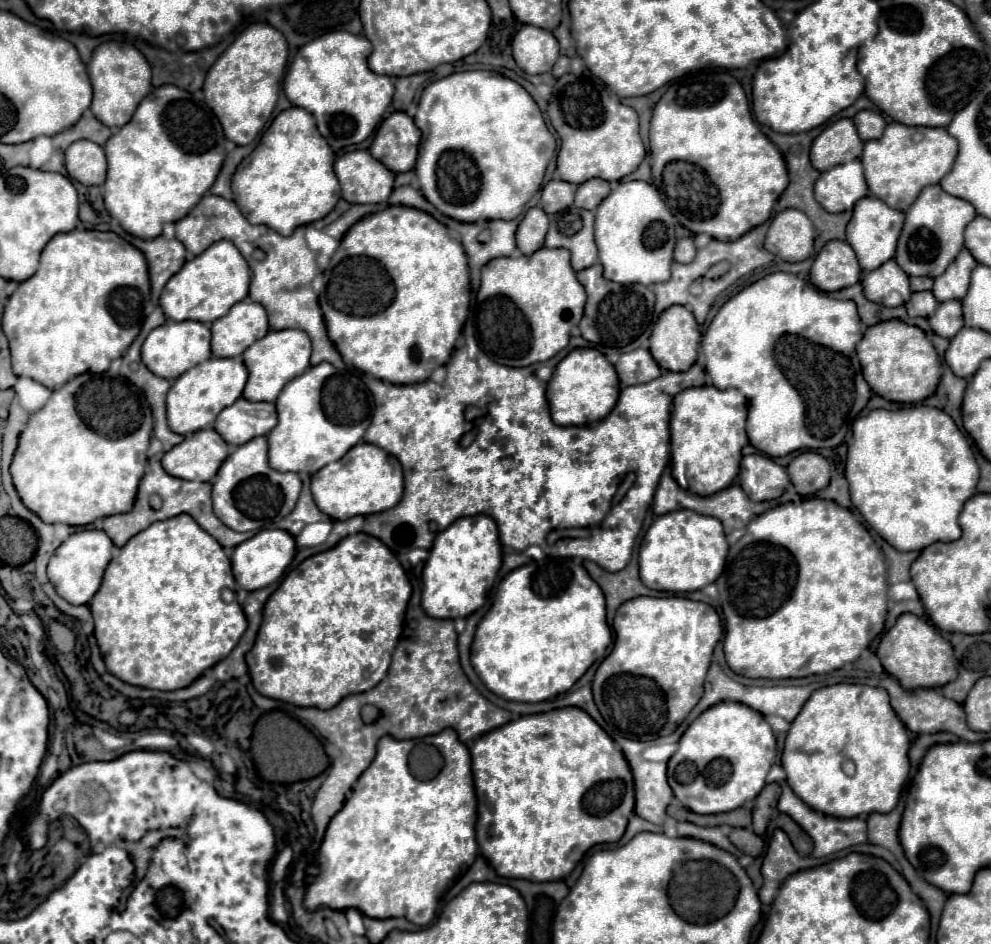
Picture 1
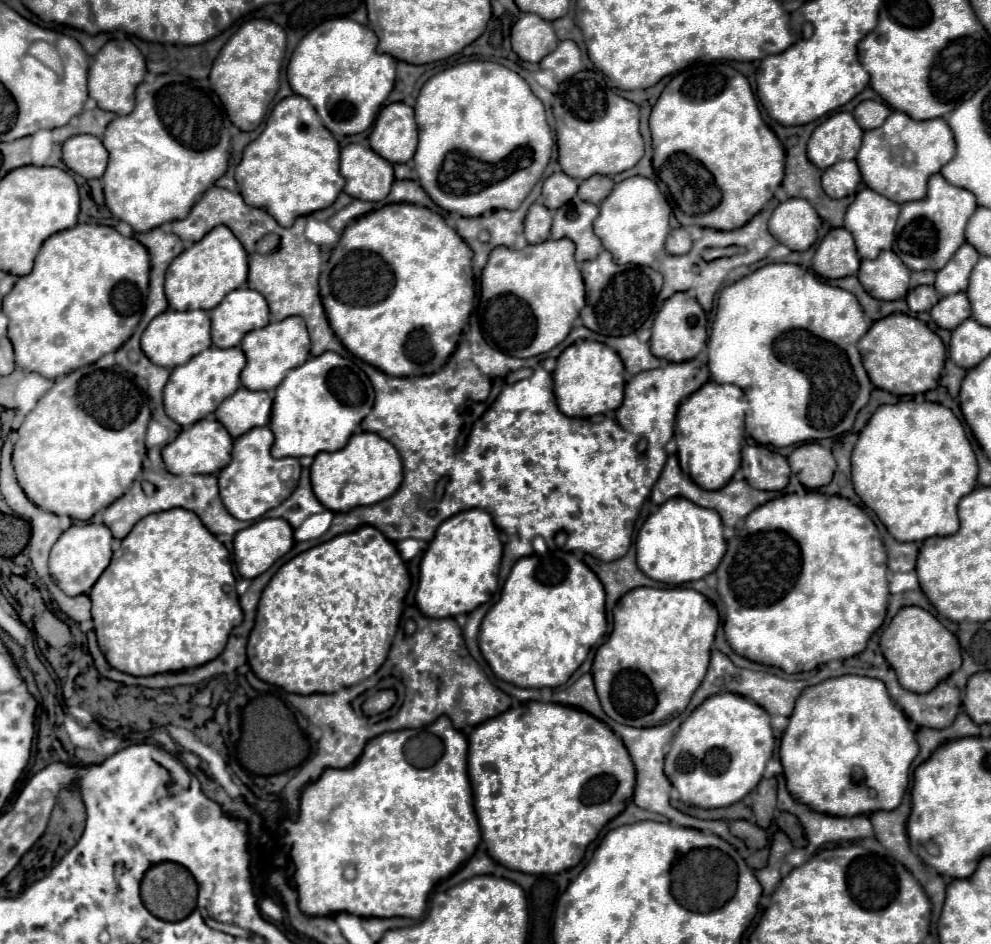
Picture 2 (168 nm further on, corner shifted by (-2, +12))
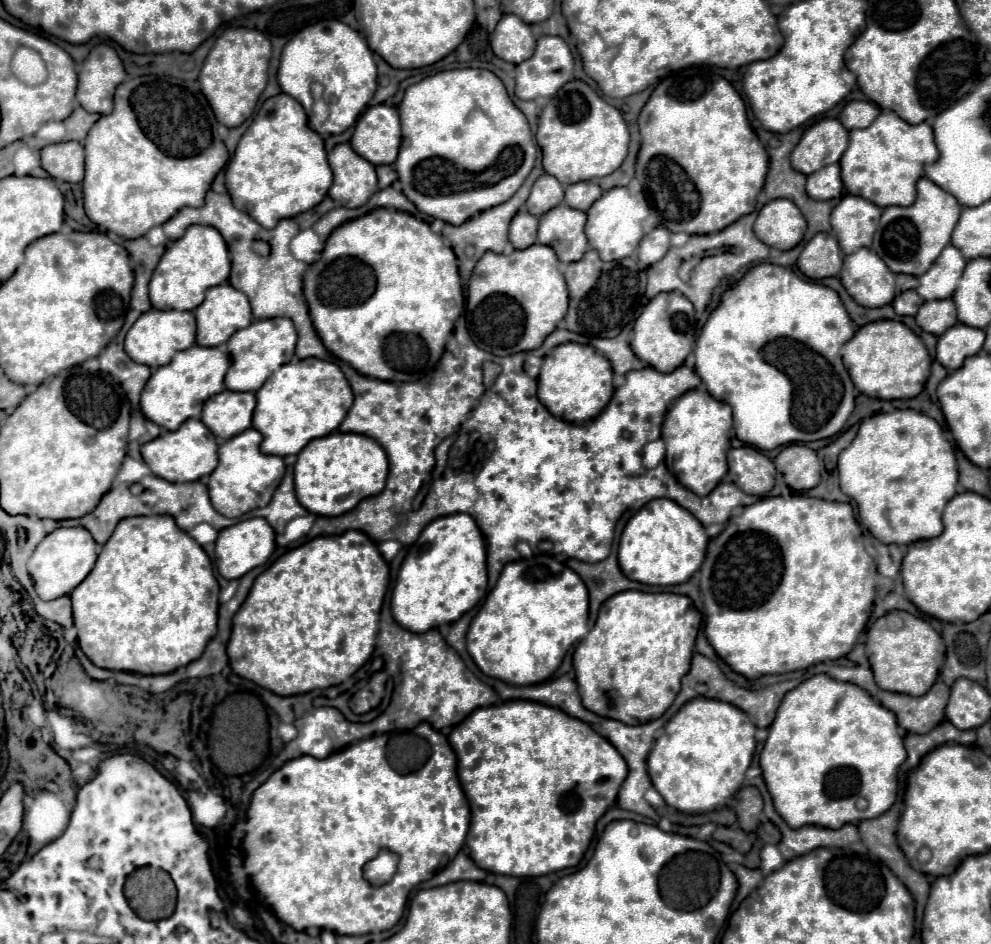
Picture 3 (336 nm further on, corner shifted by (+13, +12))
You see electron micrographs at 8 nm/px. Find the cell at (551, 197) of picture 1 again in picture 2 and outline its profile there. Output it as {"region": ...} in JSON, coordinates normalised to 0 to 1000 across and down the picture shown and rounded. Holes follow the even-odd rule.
{"region":[[[570,182],[556,184],[548,195],[548,216],[554,222],[562,222],[582,206],[582,191]]]}

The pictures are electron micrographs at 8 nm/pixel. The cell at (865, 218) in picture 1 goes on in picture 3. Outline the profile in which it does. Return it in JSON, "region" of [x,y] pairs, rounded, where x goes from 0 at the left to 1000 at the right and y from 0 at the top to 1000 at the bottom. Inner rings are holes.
{"region":[[[854,206],[840,222],[840,248],[852,269],[876,263],[888,237],[888,220],[870,208]]]}

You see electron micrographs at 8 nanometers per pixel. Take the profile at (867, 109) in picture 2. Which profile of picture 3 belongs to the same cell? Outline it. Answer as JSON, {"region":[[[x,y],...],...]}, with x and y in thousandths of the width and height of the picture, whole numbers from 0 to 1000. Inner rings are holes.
{"region":[[[862,106],[856,108],[848,119],[848,129],[854,138],[862,136],[876,136],[876,131],[882,129],[882,125],[888,121],[888,114],[884,114],[876,106]]]}

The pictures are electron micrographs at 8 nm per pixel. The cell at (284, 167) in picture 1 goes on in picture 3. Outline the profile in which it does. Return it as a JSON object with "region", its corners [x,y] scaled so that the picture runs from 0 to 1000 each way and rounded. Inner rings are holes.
{"region":[[[281,100],[270,104],[260,117],[256,129],[246,140],[236,161],[236,167],[228,178],[228,199],[238,220],[250,225],[262,239],[276,242],[285,231],[297,231],[303,225],[315,222],[329,208],[335,197],[335,180],[329,169],[329,159],[325,146],[311,136],[311,125],[307,114],[291,100]]]}

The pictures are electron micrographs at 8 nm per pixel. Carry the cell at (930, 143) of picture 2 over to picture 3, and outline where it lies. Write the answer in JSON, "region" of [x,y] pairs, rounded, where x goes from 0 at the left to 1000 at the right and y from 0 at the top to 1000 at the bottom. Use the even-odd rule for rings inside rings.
{"region":[[[890,119],[880,133],[858,140],[858,150],[848,167],[854,203],[872,208],[884,218],[916,218],[924,210],[924,193],[932,184],[932,174],[945,172],[940,136],[934,129],[916,131],[902,119]]]}

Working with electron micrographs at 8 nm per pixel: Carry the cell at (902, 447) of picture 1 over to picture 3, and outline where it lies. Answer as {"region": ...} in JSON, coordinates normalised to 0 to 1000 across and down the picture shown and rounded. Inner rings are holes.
{"region":[[[918,432],[872,443],[860,470],[846,483],[846,500],[848,519],[866,534],[868,553],[890,576],[920,576],[924,572],[945,570],[951,564],[951,540],[963,528],[967,513],[965,483],[949,449]]]}

